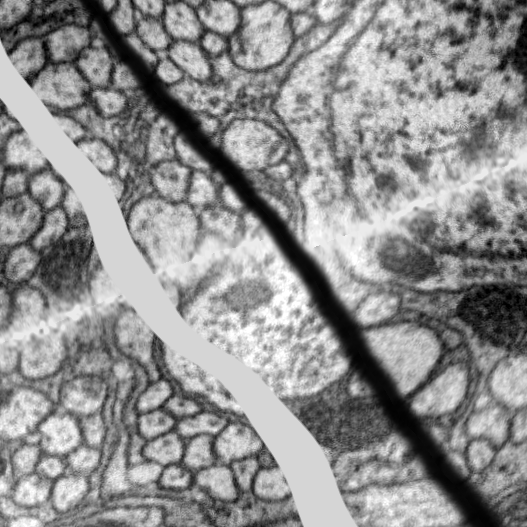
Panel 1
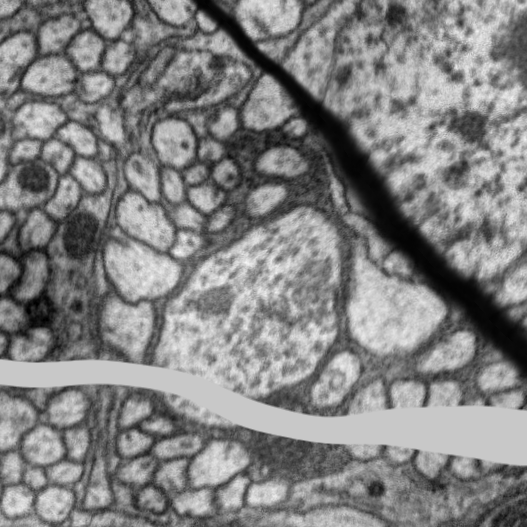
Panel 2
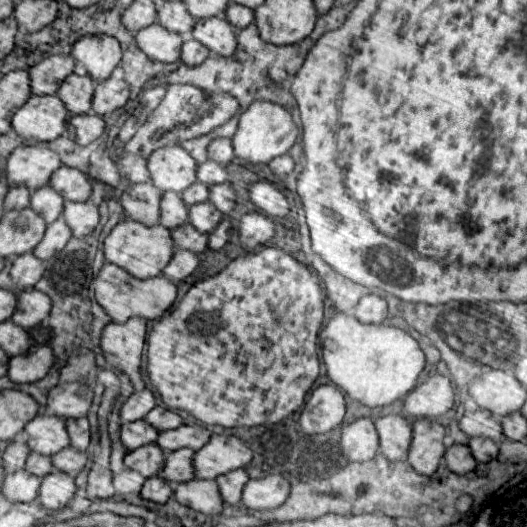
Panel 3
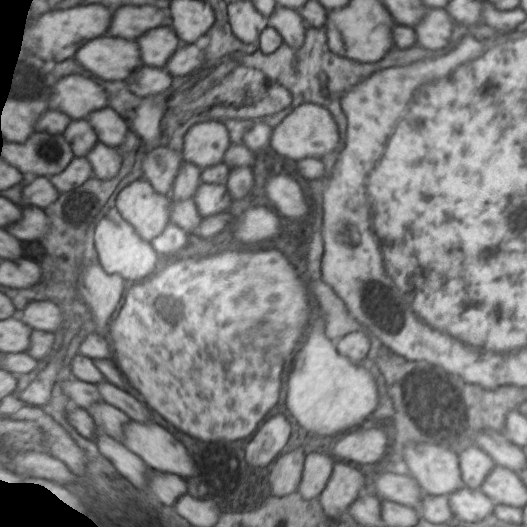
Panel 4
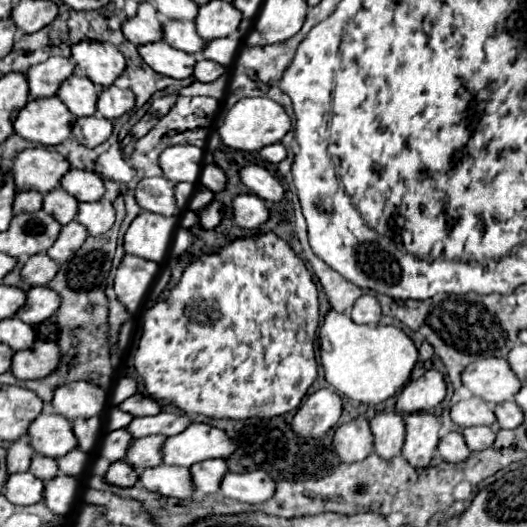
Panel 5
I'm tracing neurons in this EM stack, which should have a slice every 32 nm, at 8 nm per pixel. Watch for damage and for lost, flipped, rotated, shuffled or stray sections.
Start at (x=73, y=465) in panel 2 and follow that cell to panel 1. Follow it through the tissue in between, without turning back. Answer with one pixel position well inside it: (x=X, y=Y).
(x=84, y=460)

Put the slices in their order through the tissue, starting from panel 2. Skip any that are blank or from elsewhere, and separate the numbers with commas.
2, 4, 5, 3, 1

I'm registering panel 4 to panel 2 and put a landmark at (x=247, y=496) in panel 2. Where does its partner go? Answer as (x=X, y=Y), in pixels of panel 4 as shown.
(x=177, y=501)

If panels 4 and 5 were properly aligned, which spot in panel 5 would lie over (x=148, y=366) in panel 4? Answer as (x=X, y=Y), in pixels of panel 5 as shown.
(x=182, y=377)

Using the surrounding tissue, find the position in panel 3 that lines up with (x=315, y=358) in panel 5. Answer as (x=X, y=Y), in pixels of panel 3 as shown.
(x=317, y=355)

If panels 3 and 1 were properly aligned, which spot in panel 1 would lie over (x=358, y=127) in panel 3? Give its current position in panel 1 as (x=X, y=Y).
(x=352, y=135)

